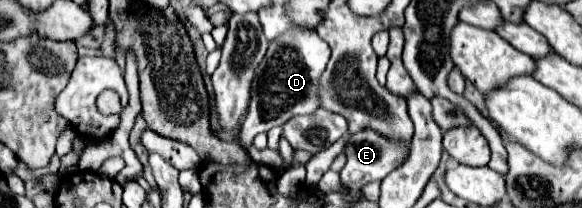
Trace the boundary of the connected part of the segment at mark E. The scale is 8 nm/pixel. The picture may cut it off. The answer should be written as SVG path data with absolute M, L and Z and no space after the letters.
M362 130L362 132L350 134L350 136L346 138L344 154L346 154L346 166L340 170L340 182L342 182L342 186L348 188L350 192L360 192L366 184L386 178L386 176L388 176L394 168L398 168L398 166L404 162L404 158L406 158L406 150L402 148L400 142L386 140L386 138L378 136L378 134L372 132L372 130Z

